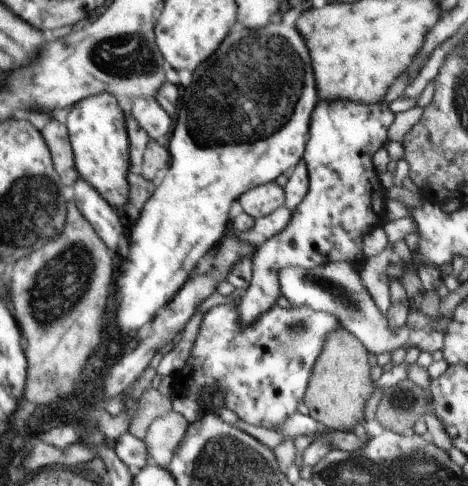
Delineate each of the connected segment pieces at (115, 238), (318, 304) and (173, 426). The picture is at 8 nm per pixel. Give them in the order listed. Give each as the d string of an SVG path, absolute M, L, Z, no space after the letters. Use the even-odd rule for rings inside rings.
M81 177L72 186L73 202L78 205L83 216L96 229L102 240L108 240L108 248L116 250L120 236L124 232L120 216L104 198Z
M327 263L312 269L285 267L280 270L278 281L281 296L286 298L292 307L307 307L334 316L345 330L362 342L364 349L370 354L378 357L385 353L394 353L398 348L418 348L421 352L427 351L439 356L444 341L444 323L436 329L426 327L418 330L405 325L398 331L393 331L387 317L376 307L374 300L364 288L359 273L353 270L350 263Z
M173 410L156 418L146 430L146 438L143 440L150 463L166 469L188 428L186 418Z

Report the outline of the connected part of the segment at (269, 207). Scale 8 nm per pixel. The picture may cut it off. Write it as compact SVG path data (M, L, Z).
M275 181L262 184L244 194L240 200L244 212L255 220L266 217L285 205L285 193Z

